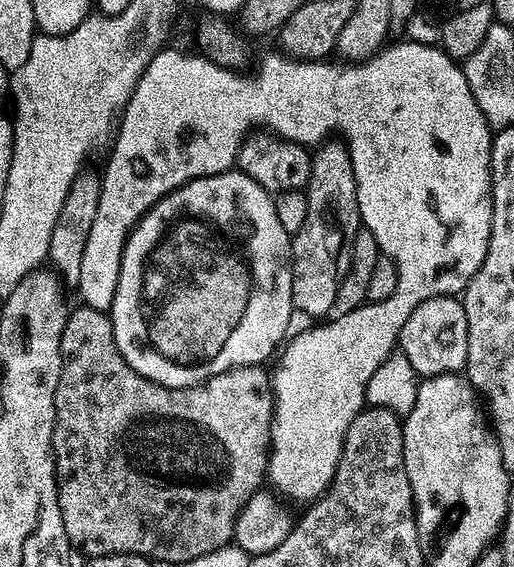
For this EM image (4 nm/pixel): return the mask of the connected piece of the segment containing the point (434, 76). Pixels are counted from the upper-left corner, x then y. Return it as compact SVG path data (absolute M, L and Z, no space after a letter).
M402 40L392 46L386 45L377 51L371 58L363 62L350 62L348 60L318 60L316 62L303 62L284 52L277 54L265 54L258 64L257 70L250 69L248 72L228 70L223 66L217 66L209 59L201 57L200 53L184 54L181 50L169 50L162 48L157 55L149 59L145 65L145 71L139 76L135 84L135 92L131 100L125 105L124 111L119 119L119 125L112 139L113 151L109 154L109 163L101 174L101 195L99 196L99 209L95 211L95 220L91 223L91 232L87 235L87 248L83 248L83 264L79 268L79 280L75 287L76 293L81 293L80 301L84 305L103 310L112 311L115 300L115 288L119 284L119 268L125 241L129 239L129 233L137 225L137 221L144 216L153 205L163 196L167 196L172 190L177 190L196 178L206 178L216 174L224 174L225 171L234 169L237 154L241 150L247 135L254 128L264 128L279 138L286 138L288 142L298 142L306 148L316 148L326 141L338 130L343 139L345 147L349 149L351 156L351 168L355 172L355 188L359 200L359 212L361 213L361 224L364 229L375 236L377 246L381 249L384 257L390 258L399 272L399 285L395 287L395 293L382 302L369 302L366 305L355 308L351 312L334 317L332 320L322 321L320 324L310 325L299 336L289 338L280 351L281 363L272 367L271 381L273 384L273 423L271 424L271 436L269 437L269 468L267 471L267 482L278 495L284 496L290 503L305 502L313 504L318 501L332 487L333 478L337 475L337 467L341 464L341 456L345 453L345 433L351 428L353 421L366 409L365 393L371 376L375 376L378 368L386 362L398 349L401 340L401 329L407 324L407 316L423 304L423 300L431 300L435 296L457 296L464 291L467 283L473 279L475 272L483 264L489 247L489 237L493 221L493 201L491 200L491 144L493 143L494 131L489 121L483 116L479 104L475 104L475 96L471 96L471 88L467 84L467 76L464 69L454 59L450 58L440 45L428 42L411 42Z

